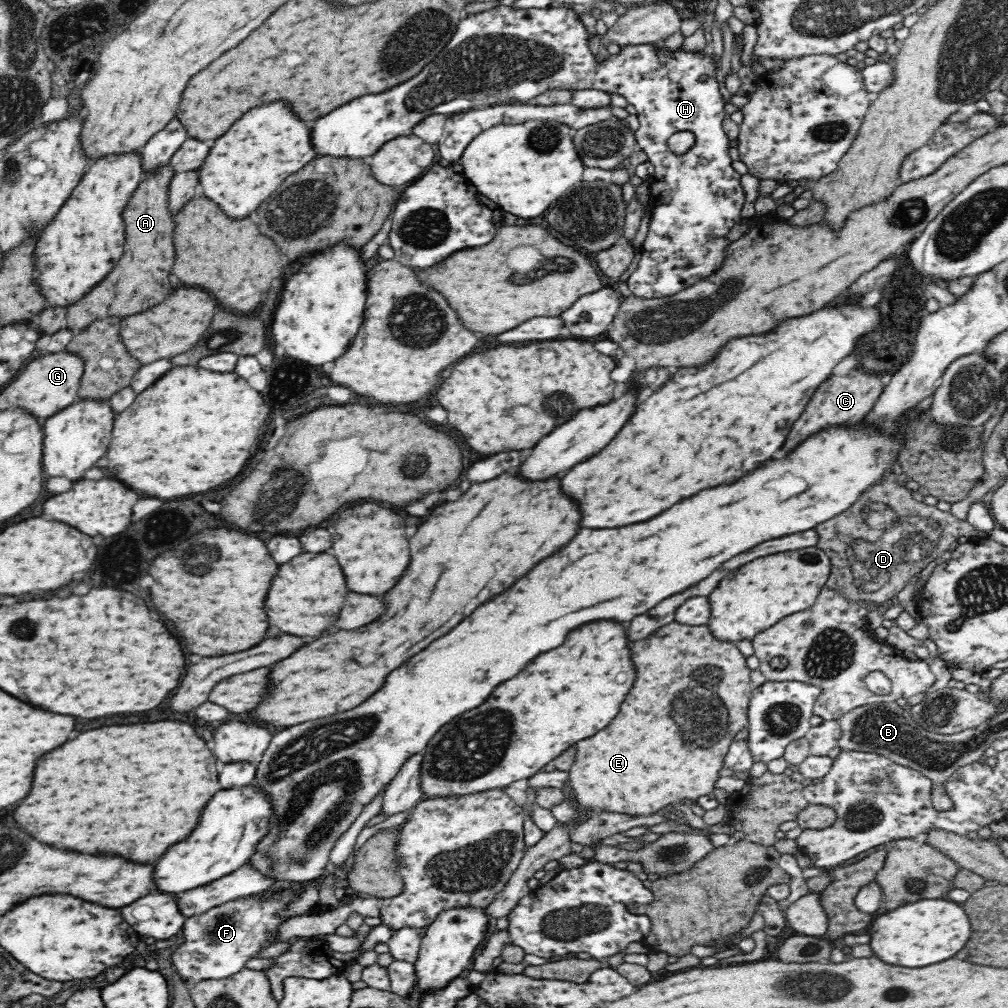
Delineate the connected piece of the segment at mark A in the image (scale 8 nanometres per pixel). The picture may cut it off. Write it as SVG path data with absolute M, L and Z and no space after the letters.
M169 162L154 168L152 172L148 172L148 176L141 179L132 199L124 206L124 254L111 272L108 272L88 294L84 294L78 302L68 307L68 327L75 333L92 324L94 320L106 316L125 318L144 312L172 294L174 288L168 278L174 264L174 220L169 207L169 184L175 174Z

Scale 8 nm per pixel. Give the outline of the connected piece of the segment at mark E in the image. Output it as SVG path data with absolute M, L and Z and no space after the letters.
M672 622L668 626L662 626L660 630L656 630L646 640L640 640L640 642L632 644L632 660L636 664L638 678L636 678L630 694L626 696L626 700L624 700L624 704L620 708L620 714L604 730L596 732L588 740L580 740L576 744L576 748L578 748L576 762L569 770L567 787L572 789L571 792L573 792L574 798L578 800L581 806L586 807L588 810L596 810L596 814L606 811L620 812L630 816L648 816L648 814L662 811L662 808L668 806L668 804L676 804L676 802L682 802L686 798L695 803L700 796L710 795L710 792L715 789L714 784L719 778L718 772L722 770L722 760L724 760L729 746L733 743L734 736L748 726L747 705L752 691L752 682L750 680L751 668L747 665L747 657L732 642L716 640L708 626L688 626L688 624L680 624L680 622Z

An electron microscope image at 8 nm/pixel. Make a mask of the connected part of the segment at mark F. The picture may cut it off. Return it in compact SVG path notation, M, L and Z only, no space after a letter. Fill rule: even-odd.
M302 890L266 891L265 894L252 894L237 900L188 916L184 920L183 944L172 955L173 968L189 984L200 980L223 979L239 973L248 960L258 957L259 953L281 941L275 941L281 925L287 921L280 913L301 898Z

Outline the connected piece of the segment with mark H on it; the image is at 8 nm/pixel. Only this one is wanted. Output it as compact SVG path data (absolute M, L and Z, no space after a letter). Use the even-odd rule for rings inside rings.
M498 5L490 10L485 10L478 13L465 13L463 18L456 26L456 32L452 36L452 40L446 44L444 48L436 58L430 63L424 66L424 70L420 74L416 74L414 78L406 80L404 84L398 84L386 92L380 92L380 94L372 94L372 96L360 96L358 100L352 100L340 108L336 108L334 112L322 116L320 120L316 120L312 124L312 144L316 148L318 154L330 155L330 156L347 156L348 158L367 159L376 154L379 148L386 144L388 141L395 139L398 136L409 136L413 134L413 126L416 126L421 120L424 120L431 114L443 114L447 116L460 113L462 111L472 110L474 108L486 108L502 104L516 103L532 103L539 94L546 91L552 91L556 89L572 91L574 94L579 90L594 89L604 91L610 94L619 94L623 96L628 104L631 104L636 109L636 116L639 122L638 128L634 130L634 138L636 139L637 149L643 150L648 155L649 161L654 166L654 173L647 177L650 188L649 204L653 206L651 220L649 223L649 231L647 236L641 245L642 255L638 262L637 269L632 272L627 279L629 289L636 296L642 298L660 298L660 296L670 296L688 288L690 284L694 284L697 279L704 278L704 276L710 276L716 268L720 268L720 264L724 262L724 250L728 248L728 244L731 242L726 239L726 234L732 230L733 226L740 224L742 218L740 217L740 210L745 203L745 194L742 185L740 184L741 175L732 169L732 159L728 155L729 141L726 132L722 129L722 119L725 116L724 113L724 98L720 93L720 86L718 85L721 75L718 70L716 60L710 56L704 54L704 50L699 52L686 51L682 46L677 50L664 50L658 48L656 45L658 42L652 44L624 44L620 47L618 54L610 55L605 60L598 59L596 54L591 53L588 45L588 31L580 19L580 14L576 13L573 8L567 6L560 6L558 8L546 7L546 8L516 8L513 6ZM682 130L688 130L695 134L695 144L685 154L677 156L673 154L666 145L666 141L675 132L682 132Z

